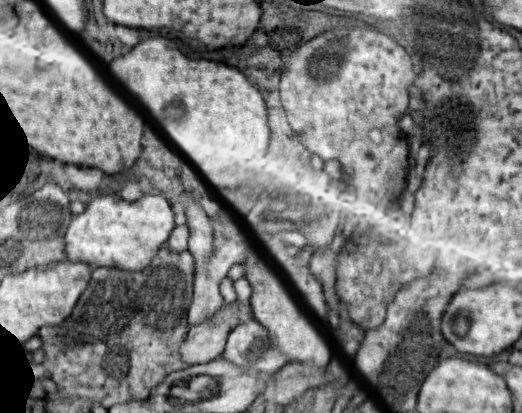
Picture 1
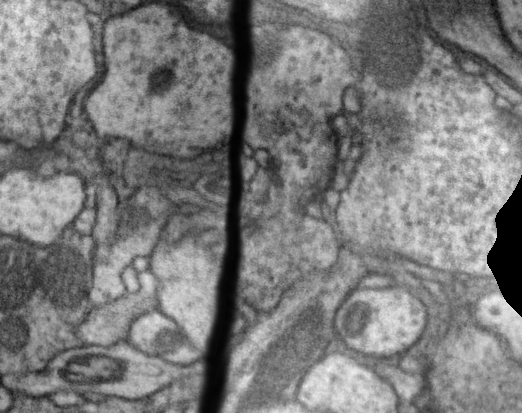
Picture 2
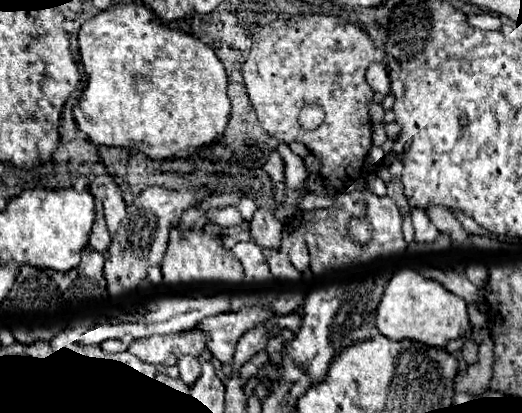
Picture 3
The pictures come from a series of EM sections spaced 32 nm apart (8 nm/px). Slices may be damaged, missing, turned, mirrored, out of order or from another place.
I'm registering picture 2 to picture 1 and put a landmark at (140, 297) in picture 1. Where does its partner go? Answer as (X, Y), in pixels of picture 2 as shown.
(40, 272)

